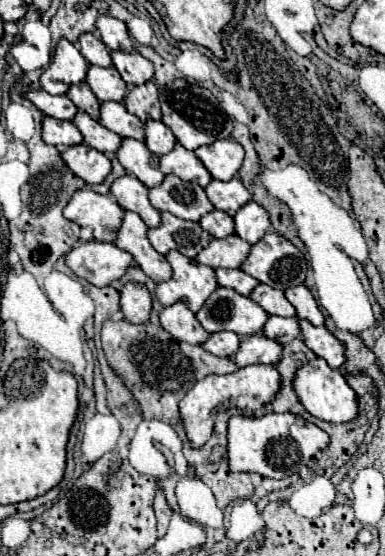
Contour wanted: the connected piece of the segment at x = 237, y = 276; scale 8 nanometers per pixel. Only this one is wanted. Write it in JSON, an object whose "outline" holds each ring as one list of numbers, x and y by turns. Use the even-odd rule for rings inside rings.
{"outline":[[217,268,215,270,215,276,217,276,217,282,219,286,227,286,227,288,233,288,237,290,239,294,243,296,249,296,251,290,259,284,253,276,245,274,243,270,235,268,235,270,225,270,225,268]]}

